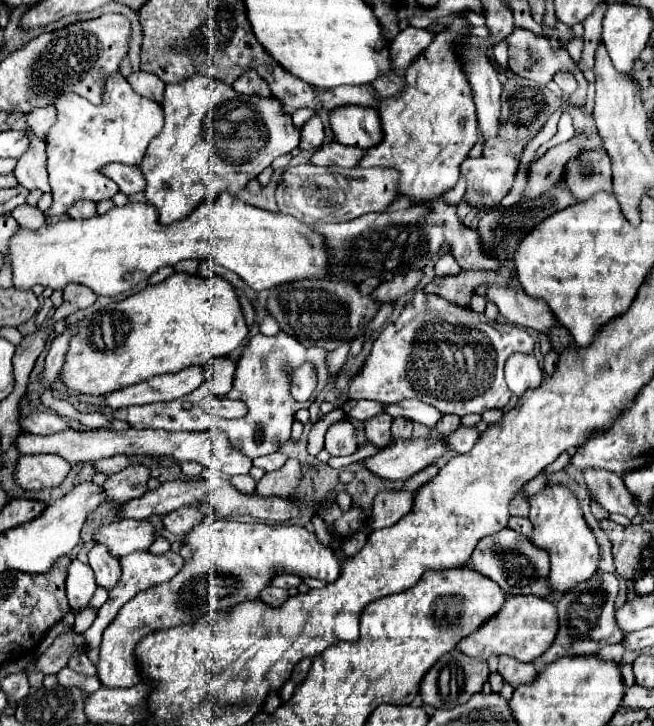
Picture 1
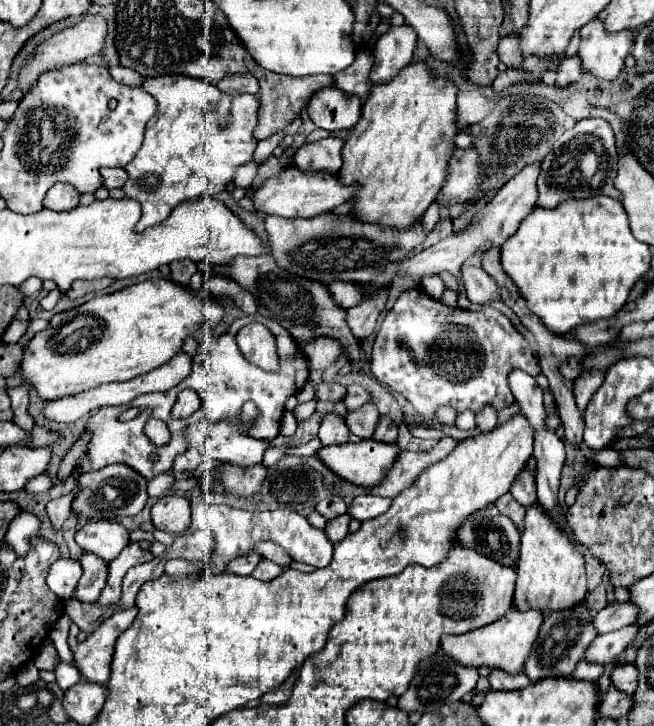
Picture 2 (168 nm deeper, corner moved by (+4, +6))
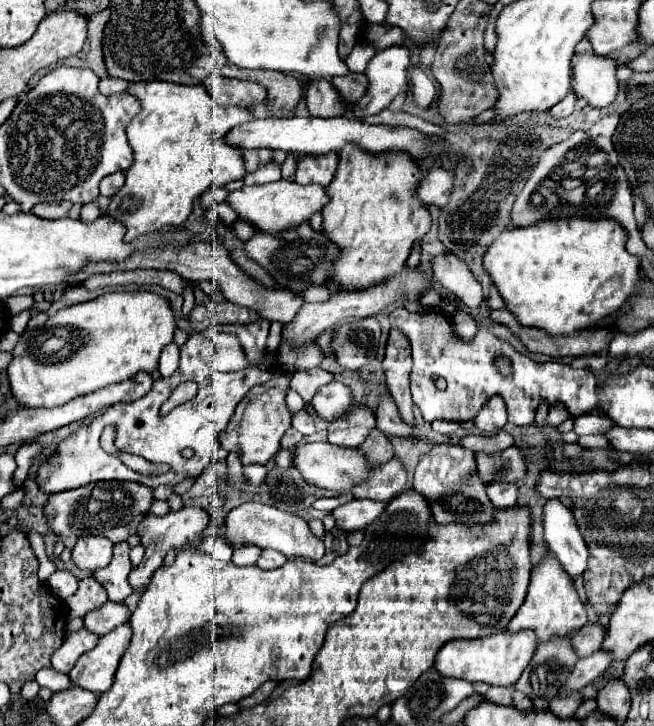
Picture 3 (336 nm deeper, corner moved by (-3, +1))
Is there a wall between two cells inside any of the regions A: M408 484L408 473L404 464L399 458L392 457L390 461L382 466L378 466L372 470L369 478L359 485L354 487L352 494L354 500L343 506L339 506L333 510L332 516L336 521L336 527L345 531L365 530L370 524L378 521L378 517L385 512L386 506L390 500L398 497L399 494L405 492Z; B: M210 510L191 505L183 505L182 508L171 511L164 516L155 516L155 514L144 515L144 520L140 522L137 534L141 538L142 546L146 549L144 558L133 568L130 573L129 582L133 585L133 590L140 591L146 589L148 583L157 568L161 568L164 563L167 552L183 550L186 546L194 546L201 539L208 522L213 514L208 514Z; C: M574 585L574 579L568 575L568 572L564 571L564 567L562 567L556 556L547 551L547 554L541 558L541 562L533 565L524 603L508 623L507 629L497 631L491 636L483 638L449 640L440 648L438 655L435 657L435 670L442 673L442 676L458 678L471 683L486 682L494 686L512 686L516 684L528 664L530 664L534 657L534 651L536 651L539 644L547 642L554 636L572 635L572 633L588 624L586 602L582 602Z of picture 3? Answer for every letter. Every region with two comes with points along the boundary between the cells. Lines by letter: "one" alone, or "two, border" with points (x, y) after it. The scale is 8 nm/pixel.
A: two, border (355, 499), (375, 499), (382, 501), (386, 505)
B: one
C: two, border (506, 629), (518, 631), (529, 628), (539, 643)

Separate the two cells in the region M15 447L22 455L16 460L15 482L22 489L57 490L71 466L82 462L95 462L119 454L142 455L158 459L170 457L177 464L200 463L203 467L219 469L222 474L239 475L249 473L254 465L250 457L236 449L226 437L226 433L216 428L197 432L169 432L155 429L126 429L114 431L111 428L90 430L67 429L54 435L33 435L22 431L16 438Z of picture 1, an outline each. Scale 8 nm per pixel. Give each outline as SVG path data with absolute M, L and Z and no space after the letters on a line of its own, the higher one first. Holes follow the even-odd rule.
M98 428L90 430L67 429L54 435L33 435L22 431L16 438L15 447L19 453L26 454L54 454L63 457L69 464L76 465L82 462L95 462L119 454L127 456L142 455L151 456L158 459L170 457L177 464L185 462L200 463L203 467L219 469L222 474L239 475L239 473L249 473L254 465L250 457L236 449L226 437L226 433L216 428L207 431L197 432L169 432L155 429L126 429L125 431L114 431L111 428Z
M21 455L16 460L15 482L22 489L57 490L71 468L71 464L59 455Z

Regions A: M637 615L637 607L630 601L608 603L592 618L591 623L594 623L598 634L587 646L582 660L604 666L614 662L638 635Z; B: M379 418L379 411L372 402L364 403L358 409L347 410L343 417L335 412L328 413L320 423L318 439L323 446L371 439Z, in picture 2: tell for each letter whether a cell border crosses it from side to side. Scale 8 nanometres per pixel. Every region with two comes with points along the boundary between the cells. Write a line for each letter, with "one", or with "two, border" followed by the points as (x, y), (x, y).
A: two, border (634, 624), (615, 630), (597, 634)
B: two, border (343, 417), (343, 422), (346, 426), (359, 438)

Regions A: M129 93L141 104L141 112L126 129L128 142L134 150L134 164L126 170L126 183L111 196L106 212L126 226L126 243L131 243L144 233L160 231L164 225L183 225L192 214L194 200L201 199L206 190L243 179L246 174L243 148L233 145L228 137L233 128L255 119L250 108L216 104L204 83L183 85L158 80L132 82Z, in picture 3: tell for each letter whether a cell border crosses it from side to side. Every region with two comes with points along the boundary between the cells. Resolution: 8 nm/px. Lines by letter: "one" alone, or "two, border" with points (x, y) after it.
A: one

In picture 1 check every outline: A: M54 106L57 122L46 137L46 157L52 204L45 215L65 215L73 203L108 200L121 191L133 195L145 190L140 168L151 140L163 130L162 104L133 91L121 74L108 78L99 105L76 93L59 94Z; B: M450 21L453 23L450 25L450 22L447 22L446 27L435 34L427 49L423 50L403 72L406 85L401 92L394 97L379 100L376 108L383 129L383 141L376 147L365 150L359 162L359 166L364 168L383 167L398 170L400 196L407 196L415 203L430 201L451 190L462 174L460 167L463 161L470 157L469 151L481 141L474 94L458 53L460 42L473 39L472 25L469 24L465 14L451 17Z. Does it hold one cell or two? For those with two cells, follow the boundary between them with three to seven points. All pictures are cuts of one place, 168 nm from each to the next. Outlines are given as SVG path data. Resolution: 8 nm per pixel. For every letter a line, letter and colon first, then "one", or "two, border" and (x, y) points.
A: two, border (139, 166), (132, 163), (112, 161), (101, 169), (120, 190)
B: one

